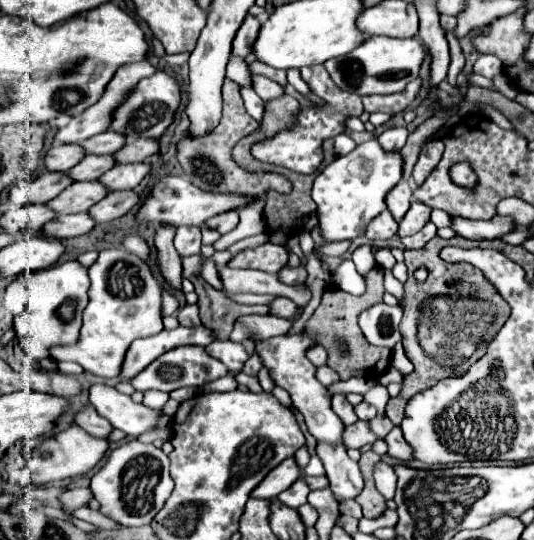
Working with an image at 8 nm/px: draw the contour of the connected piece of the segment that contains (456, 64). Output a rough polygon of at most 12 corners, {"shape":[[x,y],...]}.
{"shape":[[447,31],[451,47],[451,71],[447,81],[455,85],[455,77],[465,65],[455,35]]}

